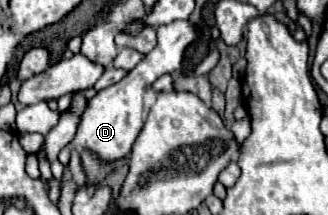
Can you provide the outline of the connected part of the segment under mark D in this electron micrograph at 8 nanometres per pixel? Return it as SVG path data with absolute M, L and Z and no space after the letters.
M176 20L172 24L158 28L158 44L152 52L148 52L118 84L112 84L110 88L100 90L94 98L86 102L86 112L82 112L82 120L78 124L78 132L74 140L60 152L58 160L68 166L70 152L76 148L84 148L92 154L96 154L102 162L112 164L130 154L130 148L142 130L144 124L144 92L162 76L168 72L174 72L180 68L184 50L190 42L196 38L196 28L190 26L186 20Z

